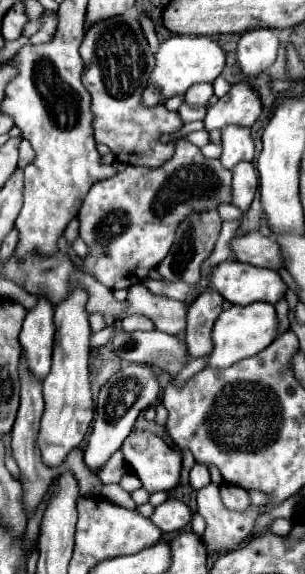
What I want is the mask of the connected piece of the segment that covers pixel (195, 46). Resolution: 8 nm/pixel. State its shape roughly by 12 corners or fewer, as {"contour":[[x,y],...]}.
{"contour":[[209,36],[161,42],[149,84],[161,102],[213,82],[225,52]]}

